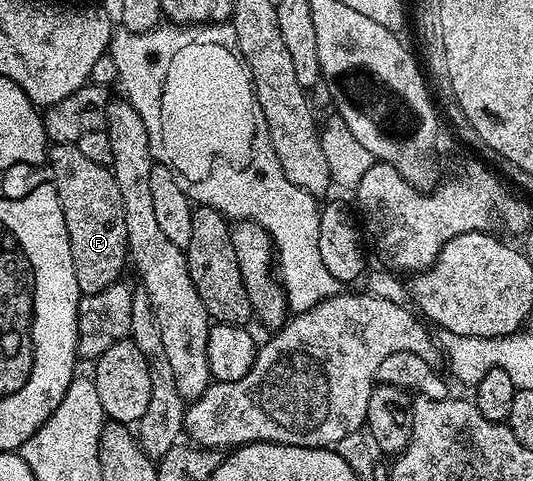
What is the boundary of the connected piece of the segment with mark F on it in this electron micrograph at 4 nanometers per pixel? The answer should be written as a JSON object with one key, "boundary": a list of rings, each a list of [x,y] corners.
{"boundary":[[[52,144],[49,149],[49,165],[51,161],[51,177],[50,180],[57,191],[57,199],[61,203],[61,215],[65,215],[65,231],[69,231],[69,251],[73,251],[73,275],[77,275],[77,287],[80,294],[86,295],[96,293],[97,291],[105,291],[105,287],[116,284],[120,280],[119,277],[123,273],[123,268],[128,268],[129,254],[127,252],[127,232],[125,231],[125,207],[121,203],[121,187],[117,187],[117,179],[111,174],[110,168],[101,163],[93,163],[83,154],[78,144],[73,145],[56,145]]]}

